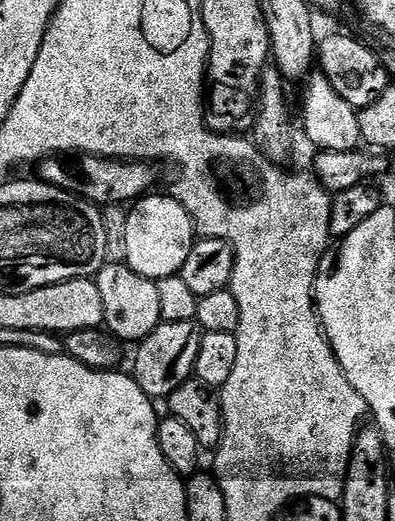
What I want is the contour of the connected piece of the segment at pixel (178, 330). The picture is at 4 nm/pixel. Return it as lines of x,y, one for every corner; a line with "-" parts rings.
197,321
162,322
144,341
137,343
132,377
151,400
169,399
170,394
180,388
180,384
194,377
203,333

